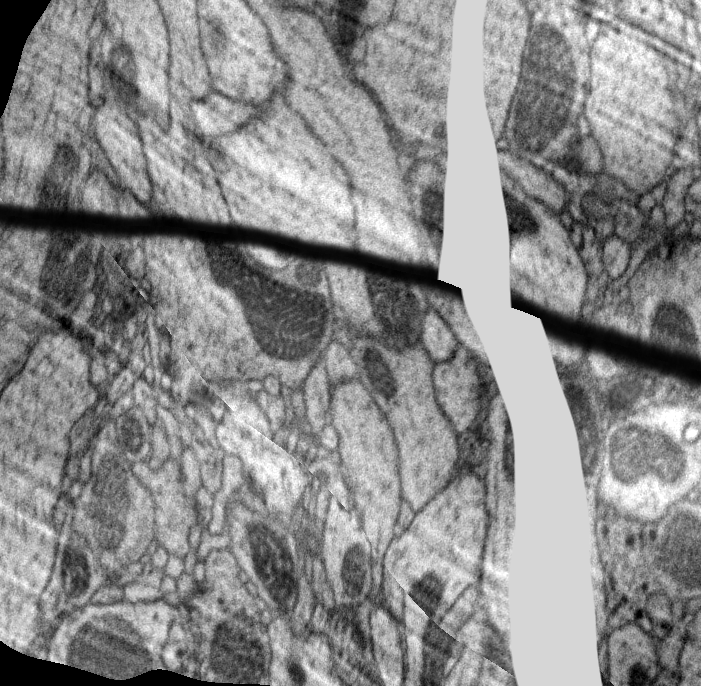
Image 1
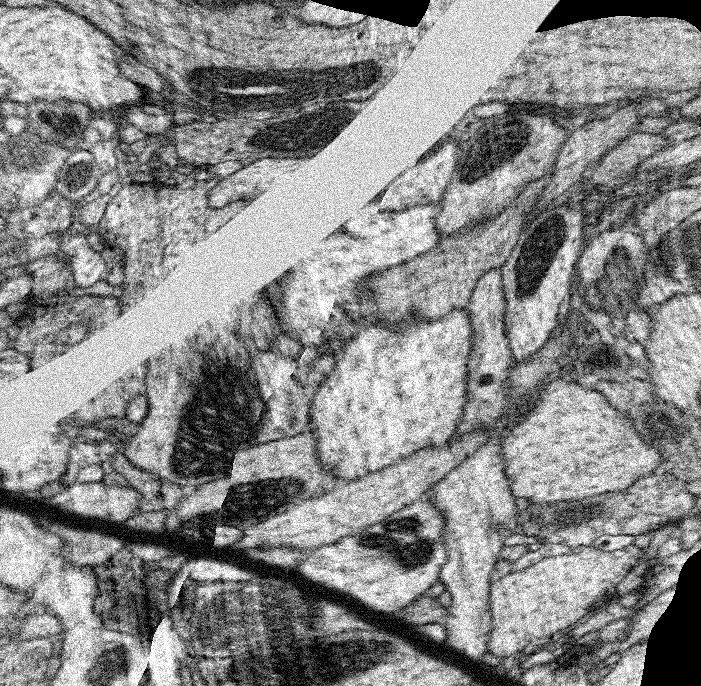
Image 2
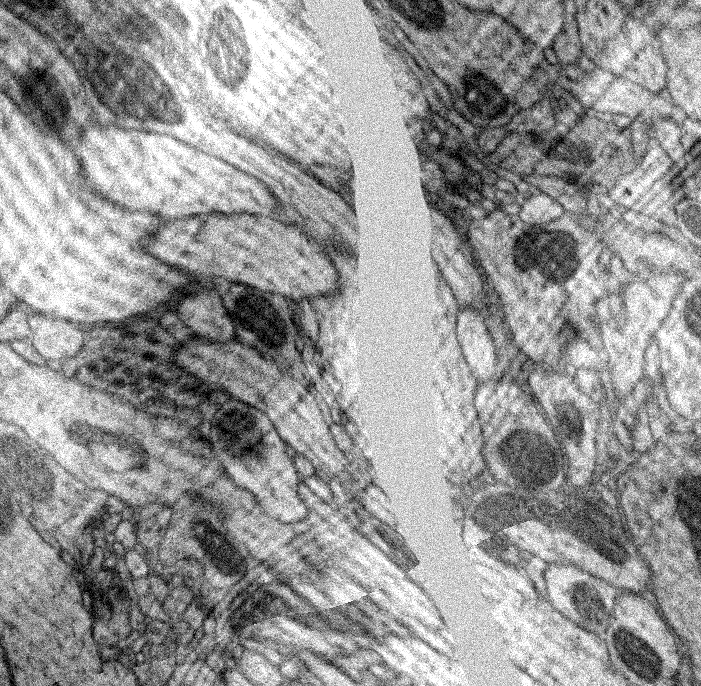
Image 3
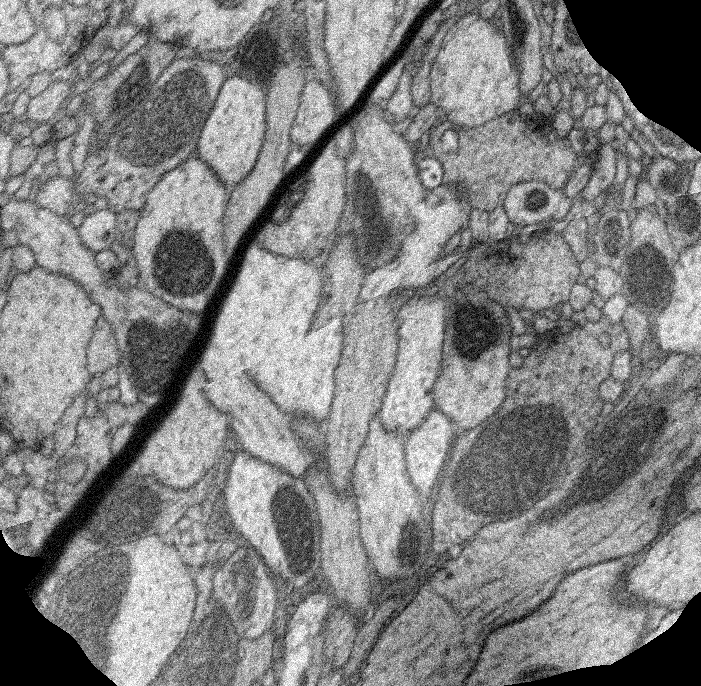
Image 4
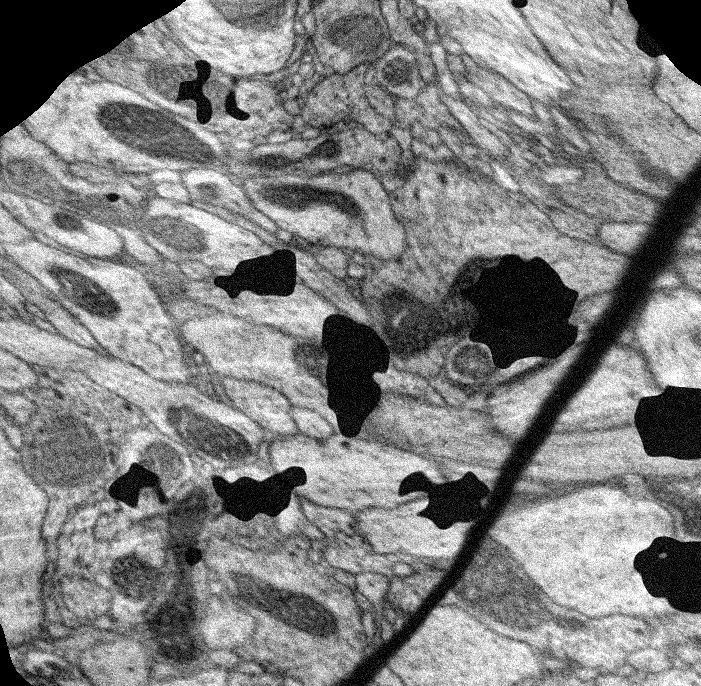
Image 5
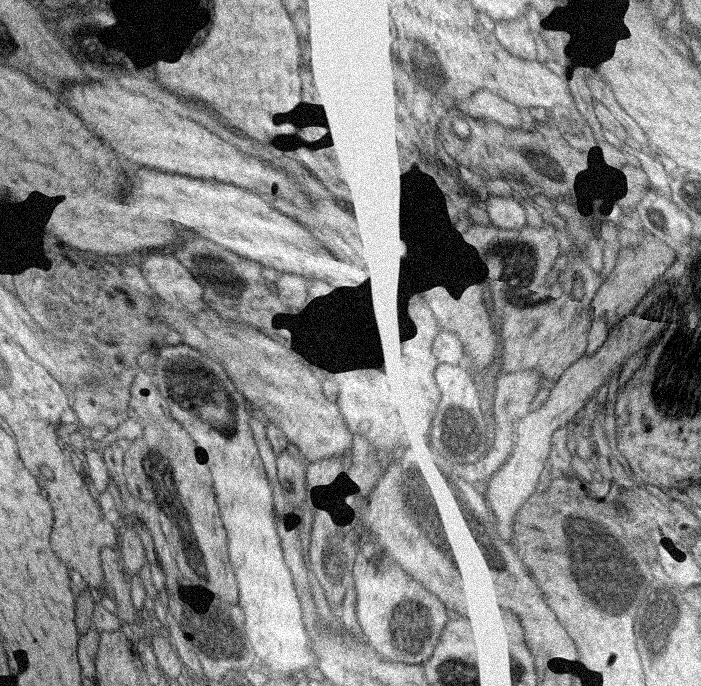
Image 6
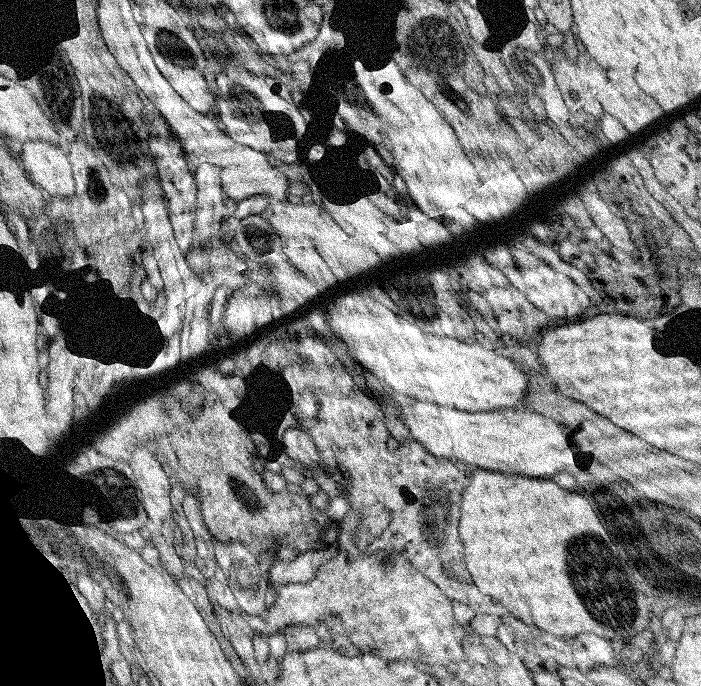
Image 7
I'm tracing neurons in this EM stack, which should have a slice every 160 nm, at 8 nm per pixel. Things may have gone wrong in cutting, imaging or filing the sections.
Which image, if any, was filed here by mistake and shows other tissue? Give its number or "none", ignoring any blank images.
none

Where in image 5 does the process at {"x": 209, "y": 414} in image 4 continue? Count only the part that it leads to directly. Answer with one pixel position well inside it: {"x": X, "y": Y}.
{"x": 598, "y": 553}

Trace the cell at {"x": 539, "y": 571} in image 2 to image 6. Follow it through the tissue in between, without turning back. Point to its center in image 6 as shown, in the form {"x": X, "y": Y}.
{"x": 439, "y": 40}

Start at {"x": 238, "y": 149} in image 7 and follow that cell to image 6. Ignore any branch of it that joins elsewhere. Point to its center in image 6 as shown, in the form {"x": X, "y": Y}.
{"x": 413, "y": 505}

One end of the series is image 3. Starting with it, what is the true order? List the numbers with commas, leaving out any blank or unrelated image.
3, 6, 7, 5, 1, 2, 4

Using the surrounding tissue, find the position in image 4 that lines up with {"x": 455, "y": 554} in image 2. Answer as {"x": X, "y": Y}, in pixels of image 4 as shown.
{"x": 146, "y": 304}

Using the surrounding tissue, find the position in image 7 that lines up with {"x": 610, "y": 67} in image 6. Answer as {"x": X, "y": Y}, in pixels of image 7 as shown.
{"x": 212, "y": 660}

